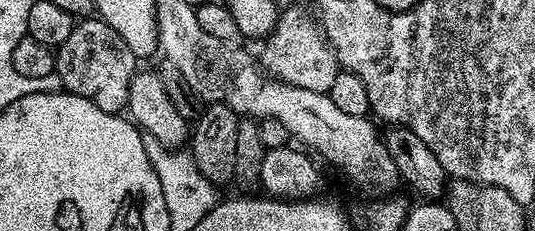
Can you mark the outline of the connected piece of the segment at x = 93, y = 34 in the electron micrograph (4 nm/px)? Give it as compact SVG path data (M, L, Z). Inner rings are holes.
M91 19L75 24L73 35L69 35L69 39L57 47L54 56L59 84L66 92L89 99L89 103L101 107L101 111L122 114L129 99L129 83L137 71L137 58L129 43L125 43L125 39L121 39L113 27L98 19L87 20Z

